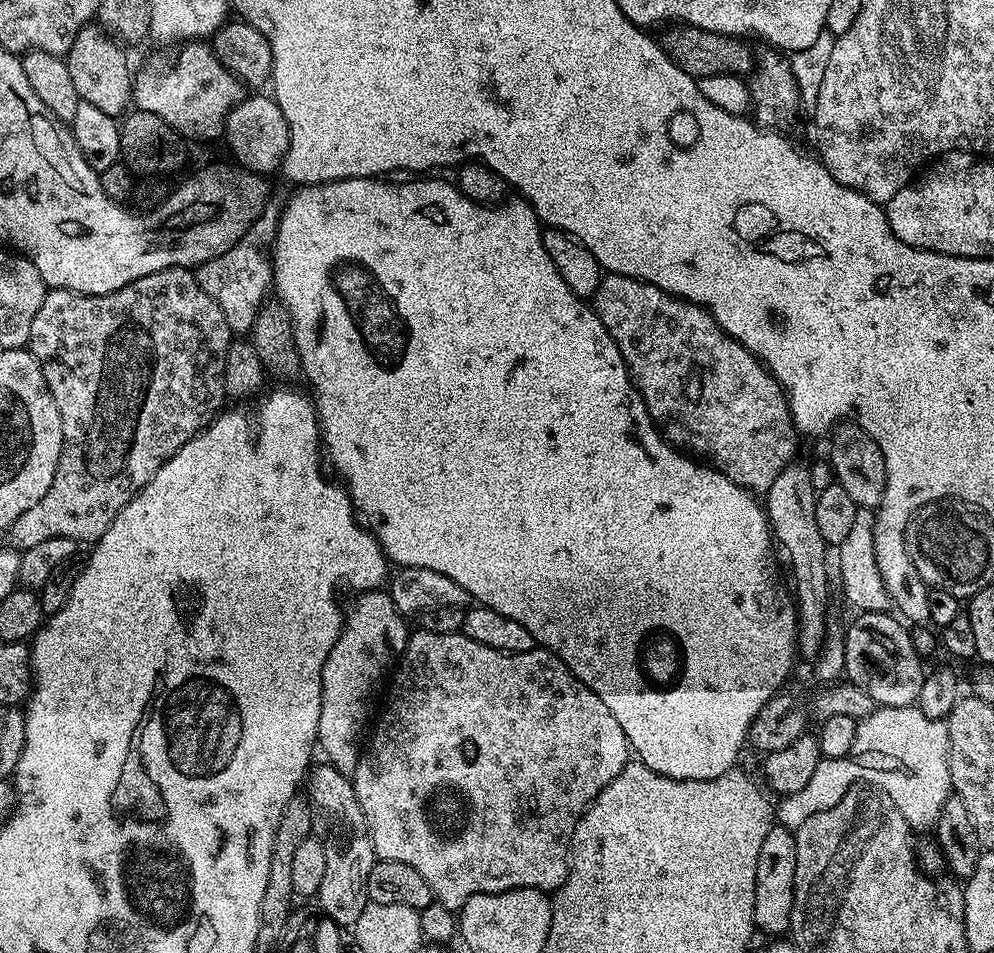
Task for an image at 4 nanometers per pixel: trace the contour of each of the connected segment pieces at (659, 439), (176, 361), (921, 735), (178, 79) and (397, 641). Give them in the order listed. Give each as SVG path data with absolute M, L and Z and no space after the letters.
M367 176L335 180L329 184L306 184L295 189L296 193L289 198L288 205L283 205L280 214L275 243L271 249L271 283L274 290L276 288L275 299L288 311L288 316L292 319L292 333L300 355L300 371L303 379L308 379L308 384L312 387L310 399L316 405L316 419L320 421L322 448L327 459L329 456L336 467L335 475L342 481L348 497L352 499L357 517L375 536L393 565L400 568L438 570L438 574L454 578L454 582L458 582L458 586L462 586L462 590L466 590L477 605L498 610L498 614L506 614L506 618L514 618L514 622L526 626L526 630L530 630L539 647L553 652L586 687L594 690L598 698L602 698L602 702L610 709L610 714L614 714L618 726L622 726L622 734L626 734L628 747L639 763L671 780L713 780L733 771L737 767L736 759L739 758L744 744L746 748L746 741L757 714L770 702L772 696L784 688L782 686L792 672L792 663L798 660L798 613L789 601L787 604L776 593L776 560L772 557L774 537L772 529L768 527L768 514L763 503L748 489L730 482L726 474L717 472L707 463L689 458L661 436L659 428L646 410L646 402L640 397L636 383L632 381L614 338L610 338L606 326L602 326L602 322L596 317L595 307L588 305L587 308L584 305L587 303L573 294L566 282L562 282L562 274L558 274L554 262L550 262L540 219L536 217L536 211L528 205L527 200L515 198L516 200L509 199L507 202L485 207L462 195L455 183L424 179L428 178L408 178L405 179L408 180L405 184L391 184L388 181L391 179Z
M167 268L154 274L146 274L146 278L138 278L110 294L101 296L85 296L83 292L71 292L65 288L53 288L44 295L42 306L38 306L38 314L34 314L34 322L30 322L30 338L27 347L35 360L40 363L42 374L46 378L46 386L58 406L58 414L62 418L62 434L64 449L58 458L58 470L54 470L54 482L50 482L50 490L8 527L7 543L17 550L30 546L39 546L42 542L50 542L50 538L70 538L77 545L95 545L96 541L110 530L110 522L118 518L118 514L137 494L158 474L161 466L176 453L186 442L190 442L216 419L225 407L226 395L223 388L223 372L226 370L226 354L234 339L234 333L227 325L223 310L218 303L199 285L195 271L186 268Z
M907 704L901 708L885 708L877 707L876 711L867 716L865 720L859 721L856 725L856 733L854 734L854 746L850 746L850 750L842 758L830 760L827 758L821 759L820 765L814 770L814 778L810 778L810 782L806 782L806 786L802 786L802 790L798 790L792 796L785 796L781 799L775 809L775 817L779 823L787 823L788 816L792 816L790 821L793 829L800 828L806 822L806 818L814 818L814 814L818 814L822 810L830 810L830 806L834 806L837 802L842 802L842 794L846 794L846 790L856 787L857 784L867 784L881 788L887 796L894 802L894 806L898 806L898 810L902 810L902 818L906 818L909 828L919 830L919 828L935 829L936 819L942 814L942 806L948 800L948 797L953 795L952 779L950 778L950 762L948 761L948 725L945 721L935 720L934 718L926 718L926 714L922 714L922 710L918 706Z
M184 42L176 50L176 57L152 56L138 68L132 81L132 104L162 118L185 141L219 137L224 121L244 99L246 86L216 57L211 43Z
M373 590L371 592L362 592L355 597L357 600L353 602L349 608L343 613L344 626L340 630L340 637L338 642L334 642L334 650L330 650L330 654L326 658L326 666L322 670L322 710L318 714L318 734L316 735L318 741L319 751L324 751L323 759L331 764L333 768L338 769L343 776L351 777L356 770L356 763L360 761L362 755L362 740L360 744L360 735L364 732L364 723L368 720L368 699L372 696L372 691L376 688L376 683L384 676L384 671L388 667L391 669L397 663L399 657L404 655L404 647L408 645L408 638L410 635L410 628L404 625L405 617L394 606L391 595L384 590Z

